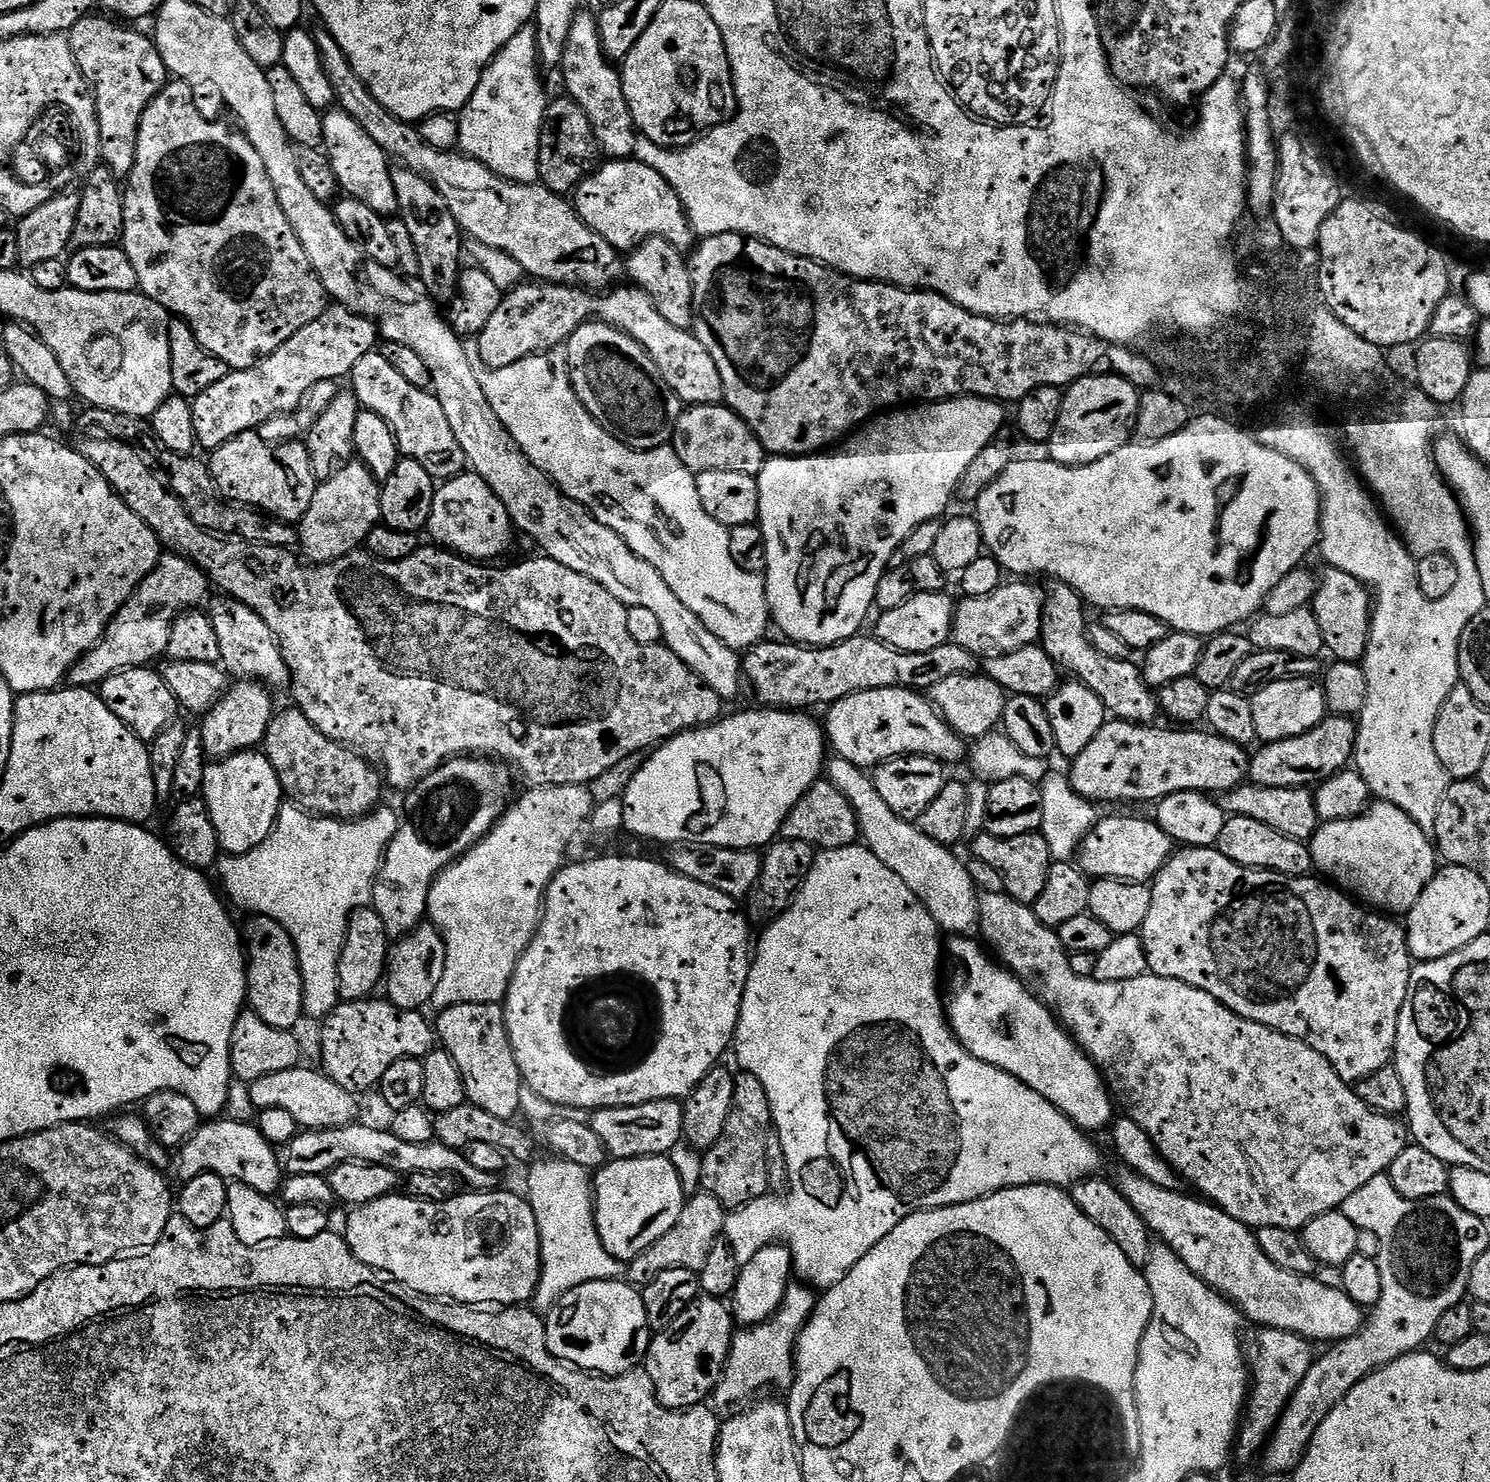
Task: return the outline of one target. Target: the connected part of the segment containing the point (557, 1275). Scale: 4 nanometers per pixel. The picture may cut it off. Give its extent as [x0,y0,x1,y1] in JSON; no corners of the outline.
[526,1158,626,1310]

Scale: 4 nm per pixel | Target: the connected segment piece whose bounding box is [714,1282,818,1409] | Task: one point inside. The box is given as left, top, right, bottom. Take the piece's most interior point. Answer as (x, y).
(762, 1355)

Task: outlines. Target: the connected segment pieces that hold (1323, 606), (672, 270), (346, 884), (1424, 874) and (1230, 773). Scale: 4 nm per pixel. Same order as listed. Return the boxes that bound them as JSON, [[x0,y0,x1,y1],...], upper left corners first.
[[1311,567,1370,664],[626,236,696,330],[218,806,398,1018],[1310,800,1438,914],[1071,719,1250,804]]

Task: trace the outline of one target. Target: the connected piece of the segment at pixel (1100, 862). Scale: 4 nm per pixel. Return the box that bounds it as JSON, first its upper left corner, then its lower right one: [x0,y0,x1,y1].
[1078,816,1174,884]

